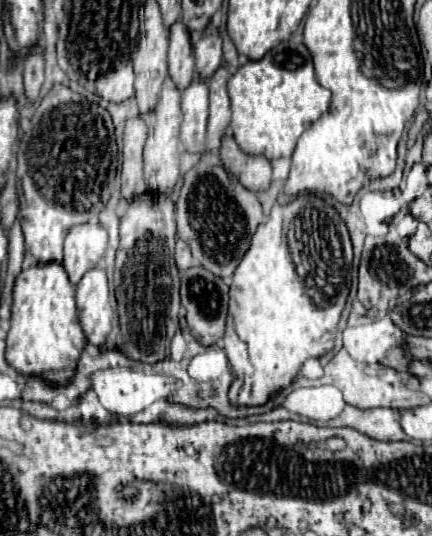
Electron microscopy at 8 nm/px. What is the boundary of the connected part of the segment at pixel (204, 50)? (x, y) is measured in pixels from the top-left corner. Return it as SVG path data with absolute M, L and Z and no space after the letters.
M212 24L204 30L204 34L194 38L194 54L196 54L196 72L200 80L210 78L222 64L222 40Z

